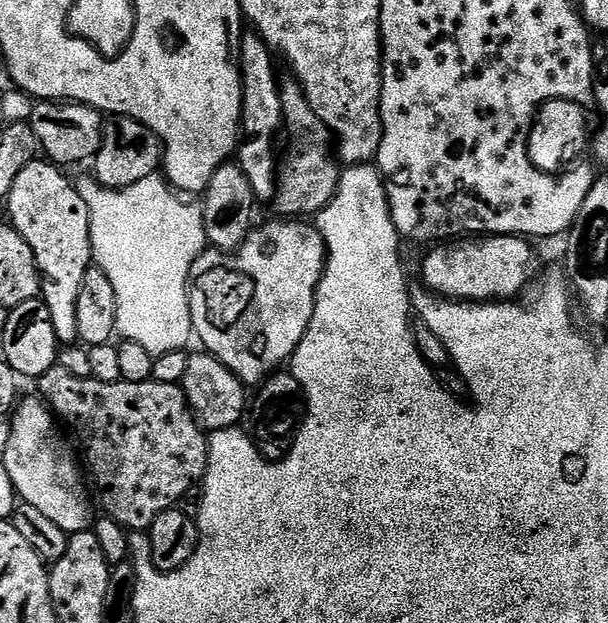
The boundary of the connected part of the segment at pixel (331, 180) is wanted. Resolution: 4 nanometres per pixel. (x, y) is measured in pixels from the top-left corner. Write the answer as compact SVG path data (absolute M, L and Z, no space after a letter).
M295 80L281 81L282 116L284 117L283 133L288 134L288 151L283 151L276 172L276 206L280 216L319 215L330 204L340 183L342 166L334 157L334 135L322 120L310 108L303 88Z

